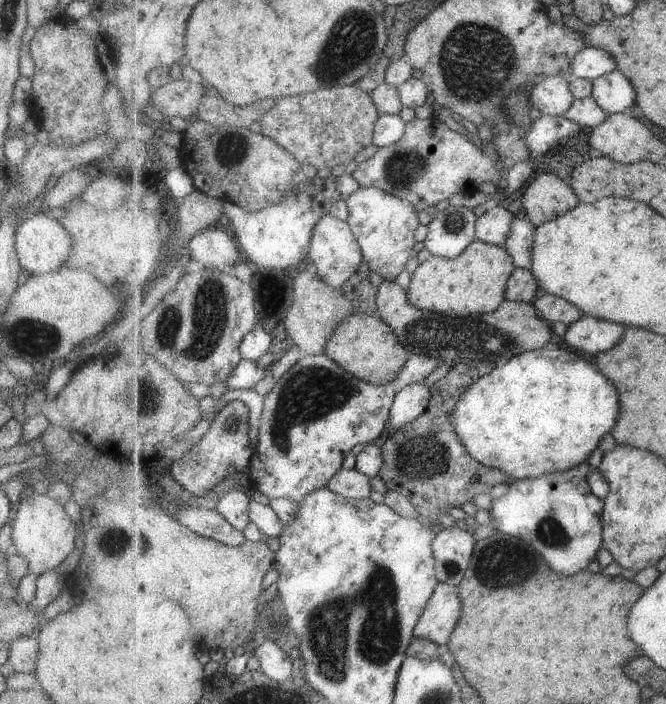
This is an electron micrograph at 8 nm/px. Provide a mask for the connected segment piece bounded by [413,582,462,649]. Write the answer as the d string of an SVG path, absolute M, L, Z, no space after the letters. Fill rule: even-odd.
M440 582L415 626L413 637L427 638L445 649L451 632L459 624L461 602L458 586Z

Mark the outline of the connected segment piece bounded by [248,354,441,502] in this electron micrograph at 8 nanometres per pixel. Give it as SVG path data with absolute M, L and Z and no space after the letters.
M326 354L305 355L283 374L283 378L275 384L275 388L264 396L261 421L259 423L258 442L256 451L248 470L249 487L258 490L267 497L277 499L287 497L301 502L311 492L328 488L329 482L342 469L347 454L357 446L377 440L383 430L389 427L389 415L398 392L411 384L423 381L431 372L441 366L441 360L427 354L415 354L403 366L397 380L389 386L371 384L361 380L347 369L339 366Z

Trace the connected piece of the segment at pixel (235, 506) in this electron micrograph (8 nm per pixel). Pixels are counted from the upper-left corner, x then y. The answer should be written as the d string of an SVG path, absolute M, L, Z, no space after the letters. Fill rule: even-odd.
M233 489L229 490L223 495L218 503L216 509L235 525L239 530L247 530L247 526L251 522L249 516L249 504L253 502L251 496L247 496L244 490Z

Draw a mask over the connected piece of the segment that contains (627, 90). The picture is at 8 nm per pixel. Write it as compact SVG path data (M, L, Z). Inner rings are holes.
M617 69L593 81L592 97L609 114L623 113L625 108L635 104L637 92L627 76Z

